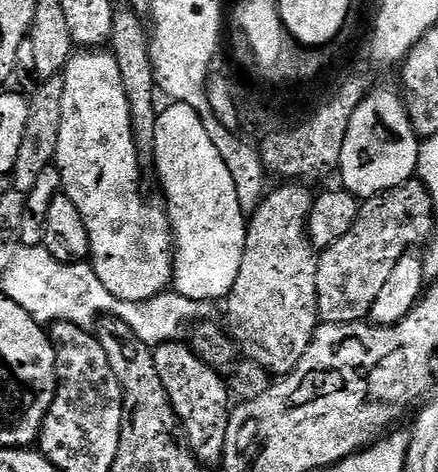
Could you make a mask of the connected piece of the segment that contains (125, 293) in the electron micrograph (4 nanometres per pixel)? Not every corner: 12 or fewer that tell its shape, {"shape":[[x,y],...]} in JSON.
{"shape":[[74,53],[55,159],[121,301],[170,289],[117,58]]}

